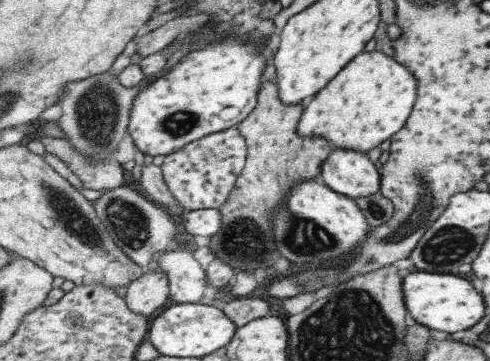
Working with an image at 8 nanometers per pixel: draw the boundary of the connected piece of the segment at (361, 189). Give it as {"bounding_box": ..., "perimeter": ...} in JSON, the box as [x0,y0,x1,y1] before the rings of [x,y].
{"bounding_box":[318,148,380,200],"perimeter":[[[332,148],[328,159],[321,165],[318,180],[331,190],[355,200],[379,191],[380,177],[365,152]]]}

